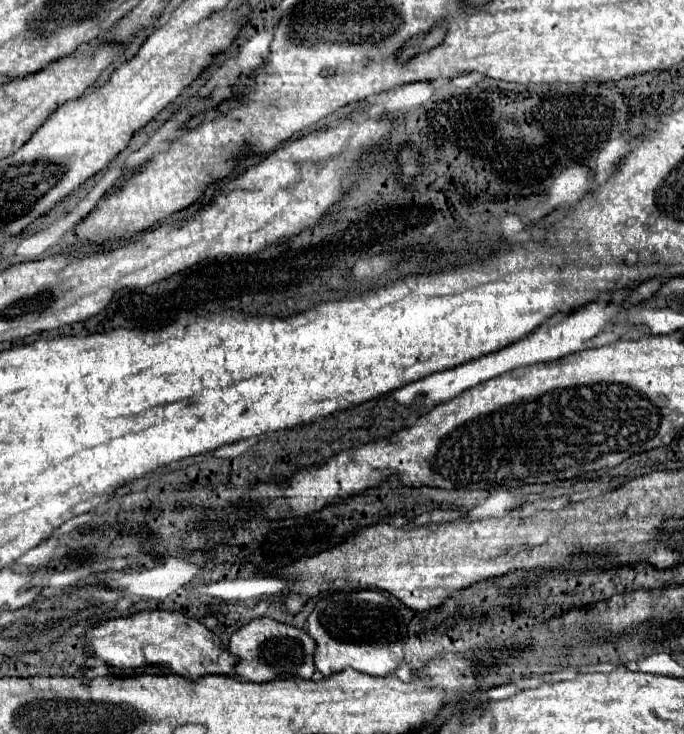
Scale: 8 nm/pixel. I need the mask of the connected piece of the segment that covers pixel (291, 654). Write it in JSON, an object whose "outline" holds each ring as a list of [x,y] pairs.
{"outline":[[[258,618],[250,624],[242,626],[228,644],[228,650],[240,658],[240,662],[234,666],[236,676],[250,682],[268,682],[274,678],[312,678],[316,672],[314,666],[314,640],[300,628],[280,624],[272,618]]]}

